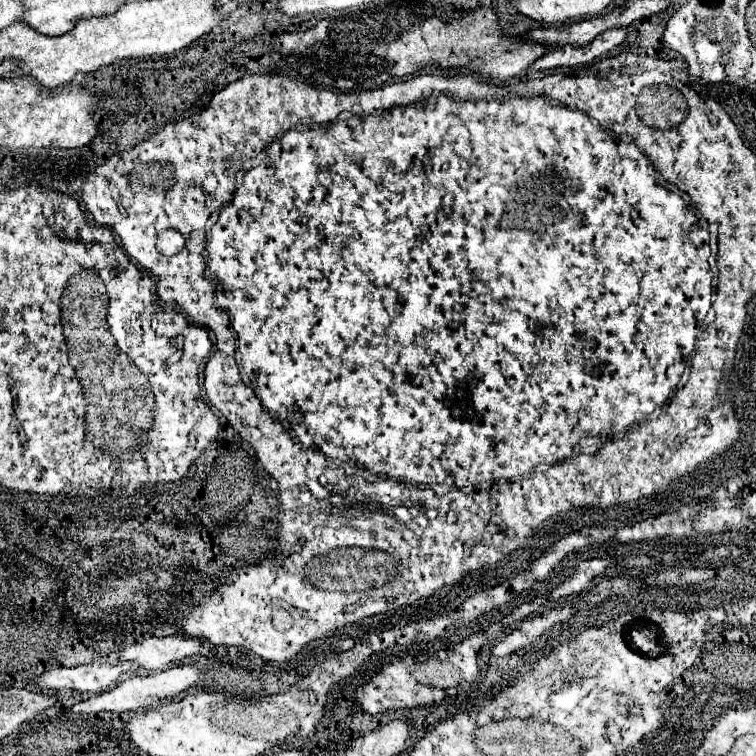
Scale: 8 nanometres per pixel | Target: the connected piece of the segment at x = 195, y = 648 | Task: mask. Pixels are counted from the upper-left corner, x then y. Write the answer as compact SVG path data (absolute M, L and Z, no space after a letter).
M185 636L147 638L139 644L121 648L119 662L133 662L137 668L145 670L163 670L169 666L169 662L179 662L185 656L199 654L201 646L201 640Z

